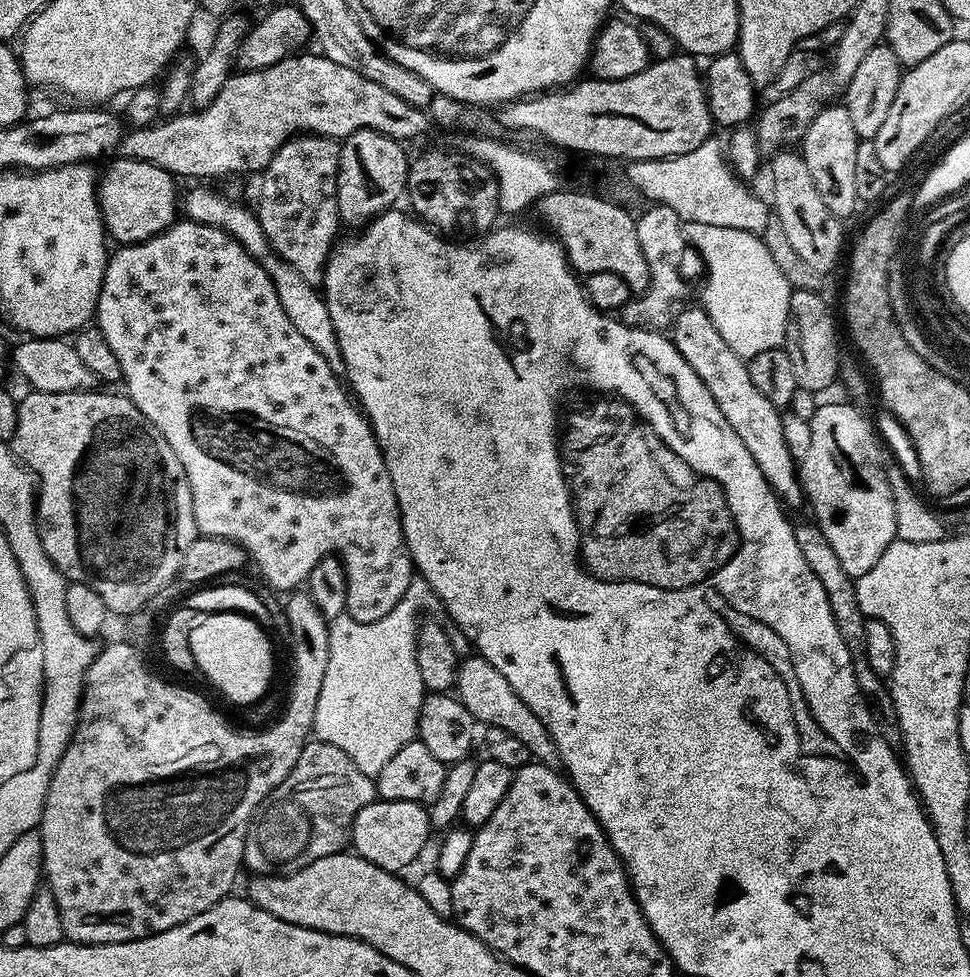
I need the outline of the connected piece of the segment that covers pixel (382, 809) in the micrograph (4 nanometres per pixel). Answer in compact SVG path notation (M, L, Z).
M377 798L362 810L358 810L352 823L350 844L355 855L366 858L366 862L387 872L400 874L403 873L403 868L410 867L419 858L428 836L430 837L430 825L425 805Z

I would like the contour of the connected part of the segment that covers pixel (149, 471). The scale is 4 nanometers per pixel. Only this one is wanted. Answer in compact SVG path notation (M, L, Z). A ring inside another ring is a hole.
M32 390L27 393L29 396L21 395L18 400L18 430L14 430L10 447L12 455L21 465L31 469L38 481L36 529L50 562L54 562L54 566L63 574L65 581L91 584L94 590L98 590L102 602L106 602L109 613L113 617L123 618L145 607L151 601L148 600L151 596L158 595L172 579L175 581L179 577L182 558L186 558L186 550L190 550L190 546L198 538L198 533L194 522L192 491L188 485L186 470L182 470L178 454L170 450L170 442L162 438L160 431L146 419L142 410L138 410L138 406L134 406L134 402L129 400L127 395L111 396L108 392L100 391L50 394Z

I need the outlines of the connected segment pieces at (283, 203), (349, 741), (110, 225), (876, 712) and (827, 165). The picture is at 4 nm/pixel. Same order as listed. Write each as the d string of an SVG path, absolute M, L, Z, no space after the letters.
M301 134L287 140L264 169L262 173L264 181L260 184L260 201L254 204L256 217L270 242L272 251L292 266L306 283L313 286L323 281L324 267L328 265L328 258L332 255L332 249L338 240L336 231L342 228L336 197L340 146L341 141L331 136Z
M416 574L410 580L410 589L420 598L406 595L386 618L363 624L350 615L331 621L330 662L326 666L326 678L322 678L322 694L318 694L318 706L314 714L314 736L327 744L338 746L342 754L349 756L362 770L362 774L376 777L411 740L417 739L418 714L426 695L422 674L418 674L416 657L416 612L425 607L429 615L441 619L443 629L457 657L471 655L472 647L451 619L445 617L444 605L434 594L424 576Z
M116 158L98 180L98 199L100 202L100 217L104 220L104 231L117 245L141 244L143 240L154 238L159 232L165 232L178 220L178 192L172 173L162 170L156 164Z
M797 523L795 530L798 550L802 550L802 558L806 558L806 566L810 566L818 582L822 582L822 590L826 590L826 602L830 602L830 614L834 614L834 626L838 626L838 634L842 634L842 642L846 642L846 650L850 650L856 681L860 693L868 703L870 718L874 718L887 744L899 745L902 740L900 723L898 714L894 710L894 698L889 685L885 677L874 674L874 670L870 670L870 662L866 662L866 626L864 625L866 618L862 614L862 606L858 606L855 579L850 574L846 574L846 570L842 570L842 562L838 562L838 554L834 554L830 542L826 542L826 534L822 534L822 530L817 528L815 523Z
M842 106L823 108L818 118L810 122L802 141L802 155L806 166L810 166L818 194L822 194L822 202L841 218L847 218L858 207L854 190L854 154L858 154L859 145L854 122L850 122L850 114Z

